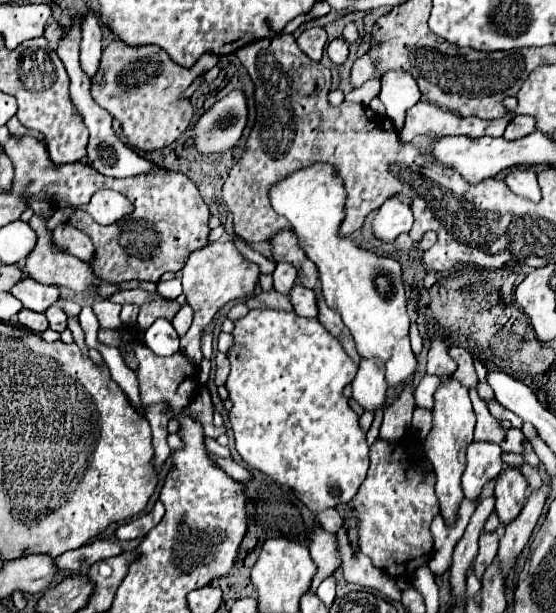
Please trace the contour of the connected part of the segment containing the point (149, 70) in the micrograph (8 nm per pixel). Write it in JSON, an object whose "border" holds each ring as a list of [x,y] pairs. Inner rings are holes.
{"border":[[[113,40],[101,56],[101,66],[91,78],[91,94],[123,128],[131,148],[153,152],[175,142],[189,126],[193,106],[183,92],[201,74],[219,62],[217,54],[203,54],[191,68],[175,64],[159,46],[125,46]],[[183,98],[183,100],[181,100]]]}

